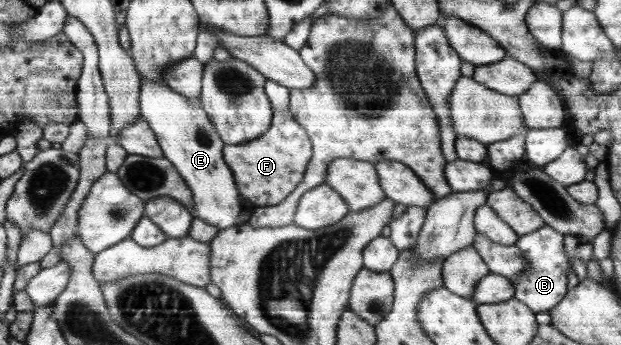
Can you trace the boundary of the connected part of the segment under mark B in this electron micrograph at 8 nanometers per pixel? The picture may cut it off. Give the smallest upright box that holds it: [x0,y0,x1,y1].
[512,225,571,313]

